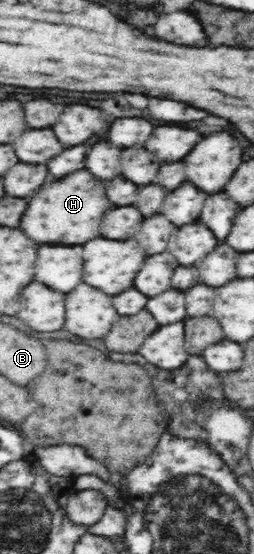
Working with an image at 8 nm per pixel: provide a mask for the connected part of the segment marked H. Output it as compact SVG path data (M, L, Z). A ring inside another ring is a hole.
M78 170L70 176L60 178L58 182L44 184L30 200L24 216L22 230L28 238L40 244L84 244L98 234L104 212L112 208L112 202L106 198L104 186L88 170Z

